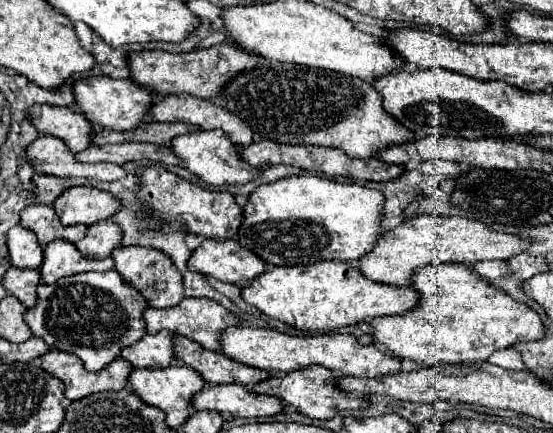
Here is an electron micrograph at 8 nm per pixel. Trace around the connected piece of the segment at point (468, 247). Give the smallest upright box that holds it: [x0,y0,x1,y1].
[357,214,529,286]

